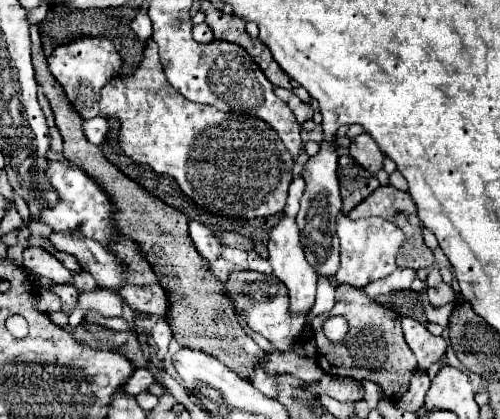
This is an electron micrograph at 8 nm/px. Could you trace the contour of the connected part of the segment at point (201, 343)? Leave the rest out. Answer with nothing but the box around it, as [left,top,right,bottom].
[30,25,264,381]

